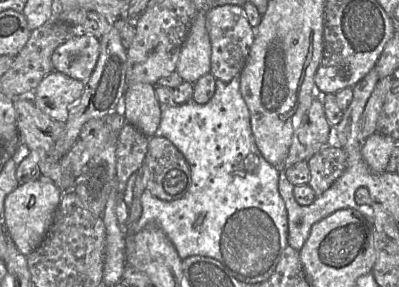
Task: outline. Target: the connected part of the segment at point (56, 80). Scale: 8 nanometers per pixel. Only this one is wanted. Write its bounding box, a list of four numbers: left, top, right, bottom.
[30,71,85,123]

